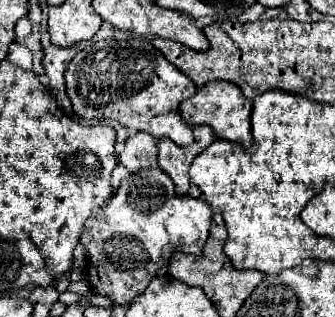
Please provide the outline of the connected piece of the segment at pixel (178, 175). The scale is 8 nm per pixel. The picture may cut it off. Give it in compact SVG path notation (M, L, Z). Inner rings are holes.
M161 138L157 142L157 160L159 160L159 168L171 176L173 184L175 184L175 192L179 196L185 196L191 182L189 182L189 166L195 160L195 156L203 150L199 142L195 142L193 146L177 146L175 142L171 142L169 138Z

